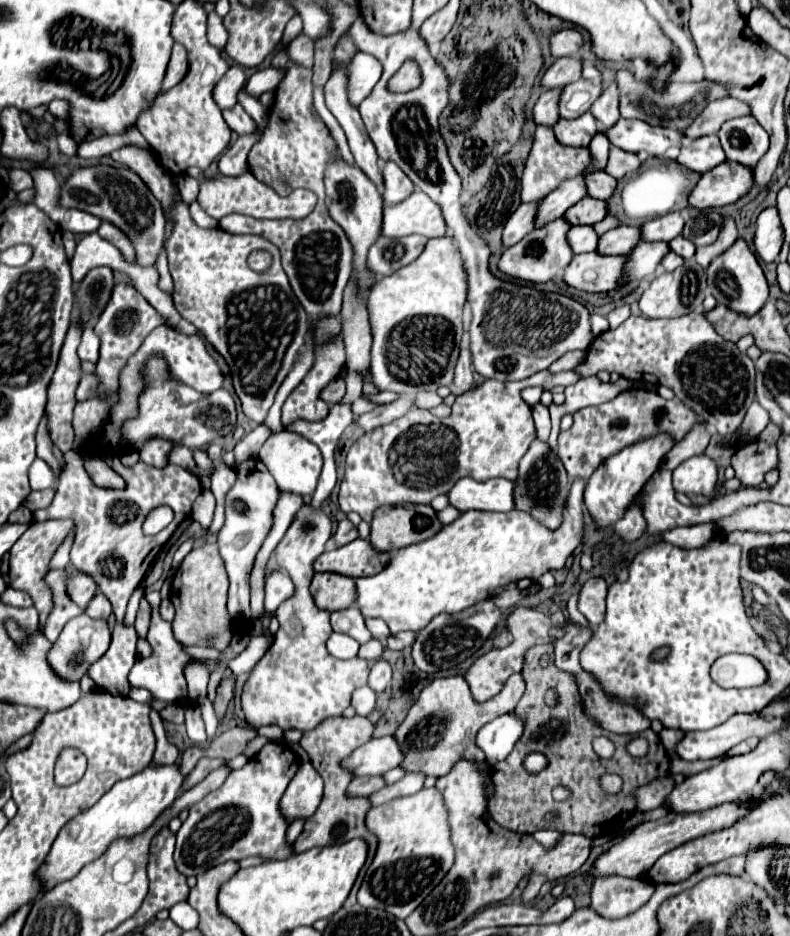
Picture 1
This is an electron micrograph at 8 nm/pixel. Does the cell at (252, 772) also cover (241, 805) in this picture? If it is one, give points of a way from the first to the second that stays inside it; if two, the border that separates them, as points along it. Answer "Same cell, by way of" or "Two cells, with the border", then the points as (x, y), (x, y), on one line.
Same cell, by way of (248, 788)

